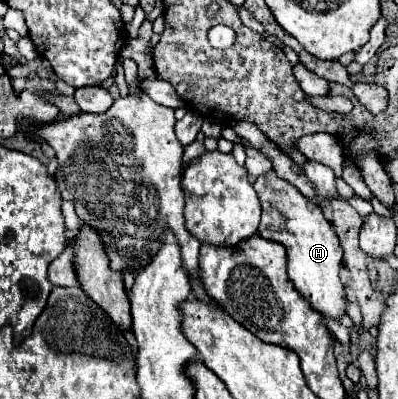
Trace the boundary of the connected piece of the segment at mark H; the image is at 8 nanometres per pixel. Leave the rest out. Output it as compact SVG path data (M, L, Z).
M274 171L258 177L254 189L262 203L262 221L258 227L258 235L286 247L288 277L292 279L296 289L306 301L310 301L316 311L326 313L338 321L340 315L346 313L346 297L344 283L338 277L342 267L342 249L332 223L324 217L322 209L314 201L306 199L288 181L276 177Z

